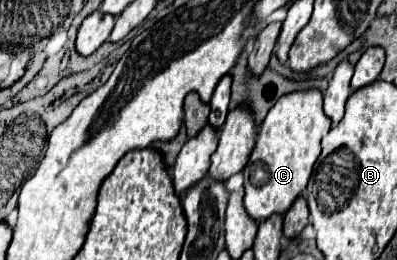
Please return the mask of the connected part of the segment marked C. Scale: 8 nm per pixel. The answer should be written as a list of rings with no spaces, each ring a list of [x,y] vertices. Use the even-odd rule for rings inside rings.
[[[319,90],[293,92],[283,96],[263,120],[253,154],[243,170],[247,214],[261,222],[273,214],[285,214],[295,198],[305,190],[313,164],[321,152],[321,138],[329,132],[331,120],[323,114]]]

